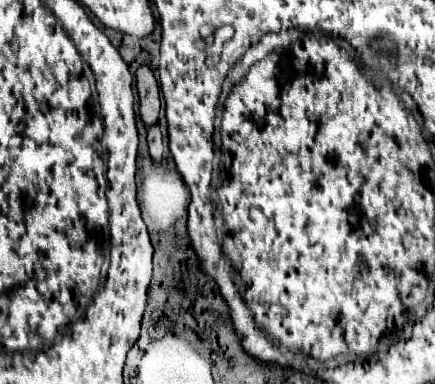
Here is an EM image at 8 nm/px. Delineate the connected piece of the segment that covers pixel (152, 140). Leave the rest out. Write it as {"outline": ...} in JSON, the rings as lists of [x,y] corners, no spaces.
{"outline":[[[151,126],[147,130],[147,146],[149,146],[149,156],[153,162],[161,162],[161,154],[163,154],[163,138],[161,138],[161,130],[159,126]]]}

